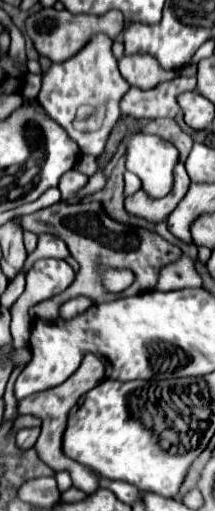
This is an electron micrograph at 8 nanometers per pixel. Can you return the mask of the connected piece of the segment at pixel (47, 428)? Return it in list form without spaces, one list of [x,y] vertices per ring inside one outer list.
[[[87,353],[79,365],[79,369],[61,385],[53,387],[53,389],[47,389],[47,391],[41,391],[37,395],[31,395],[27,399],[21,399],[19,401],[19,415],[35,415],[35,417],[41,417],[43,419],[43,425],[41,425],[41,435],[39,435],[39,441],[37,441],[37,453],[39,457],[55,471],[61,471],[61,469],[67,469],[71,473],[71,479],[73,479],[73,487],[85,491],[85,493],[95,493],[99,489],[99,483],[97,483],[97,477],[91,473],[91,469],[75,463],[73,459],[65,457],[63,453],[63,431],[67,427],[67,415],[71,411],[71,407],[79,401],[81,395],[85,395],[87,391],[91,391],[91,387],[99,385],[105,377],[105,367],[101,363],[99,357],[95,357],[93,353]]]

